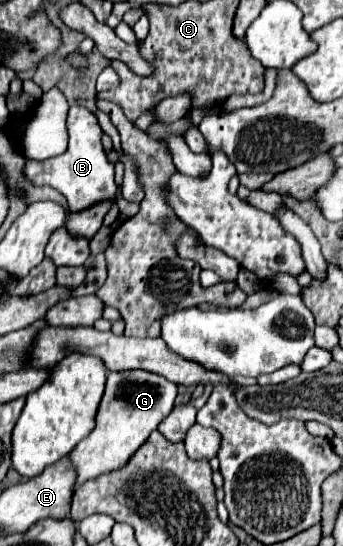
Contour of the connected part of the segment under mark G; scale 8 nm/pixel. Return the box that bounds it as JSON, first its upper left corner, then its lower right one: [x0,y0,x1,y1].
[70,370,178,486]

